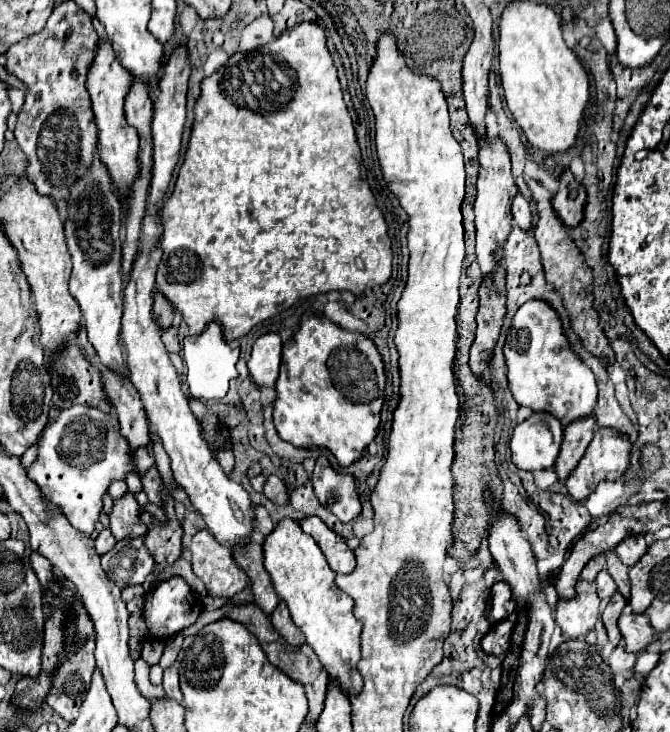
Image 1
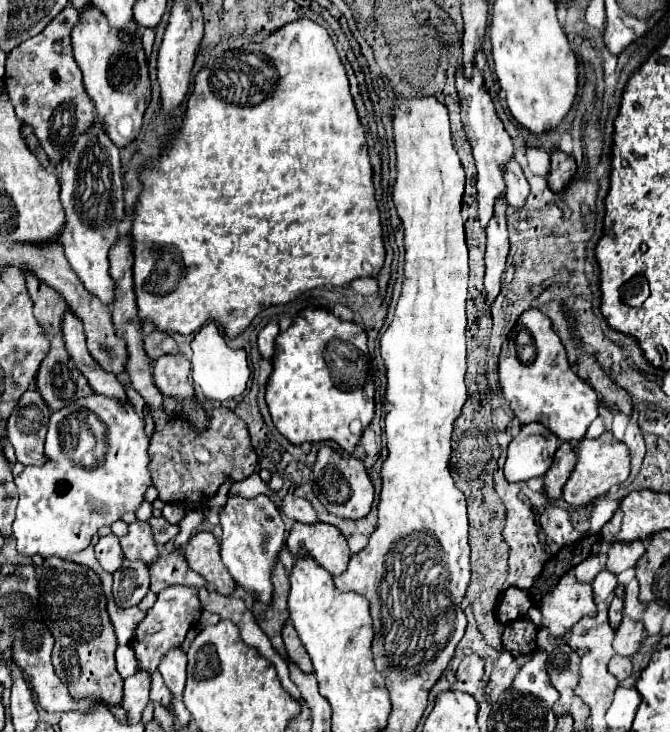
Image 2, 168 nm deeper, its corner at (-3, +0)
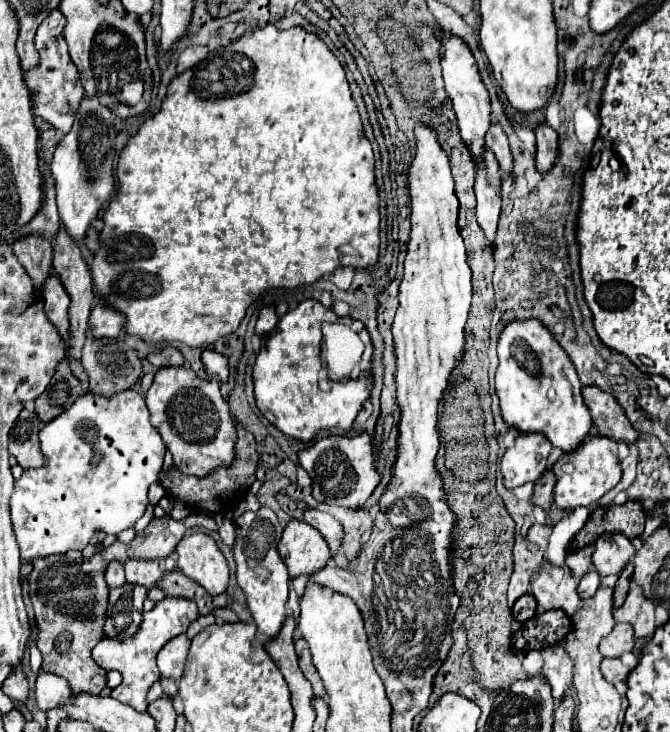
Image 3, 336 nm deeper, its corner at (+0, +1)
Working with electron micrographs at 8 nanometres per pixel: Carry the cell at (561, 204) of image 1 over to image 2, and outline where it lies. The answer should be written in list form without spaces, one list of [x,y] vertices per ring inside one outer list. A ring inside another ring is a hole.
[[[561,149],[551,151],[551,169],[549,169],[547,181],[555,193],[563,191],[571,183],[575,171],[577,171],[577,165],[575,165],[575,159],[571,155],[563,153]]]

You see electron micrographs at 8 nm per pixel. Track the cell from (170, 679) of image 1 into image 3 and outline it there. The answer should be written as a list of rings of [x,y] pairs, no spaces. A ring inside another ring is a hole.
[[[180,634],[176,638],[172,638],[160,652],[156,658],[158,670],[162,674],[162,678],[172,678],[178,680],[184,672],[184,662],[188,656],[188,648],[190,648],[190,640],[186,638],[186,634]]]

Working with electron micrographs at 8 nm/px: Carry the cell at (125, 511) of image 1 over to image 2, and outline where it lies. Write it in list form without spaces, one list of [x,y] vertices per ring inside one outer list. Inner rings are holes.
[[[135,521],[129,525],[129,533],[125,537],[121,537],[121,549],[129,561],[139,559],[139,561],[151,565],[151,563],[155,563],[155,559],[159,559],[159,549],[153,541],[151,529],[143,521]]]

